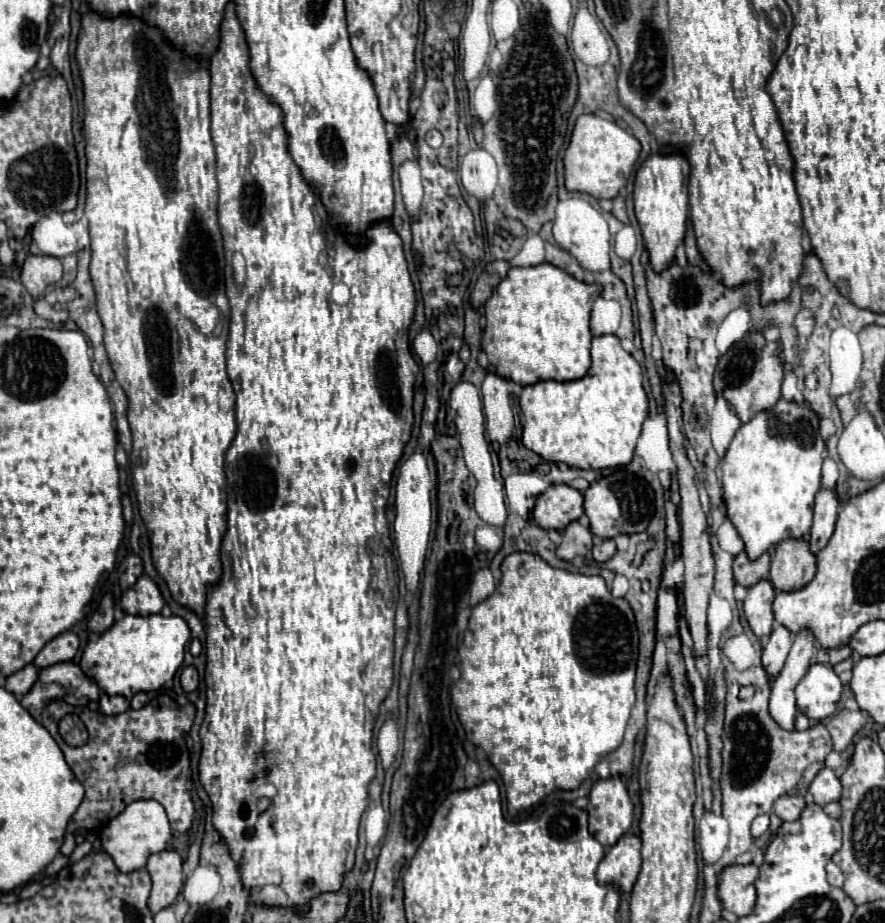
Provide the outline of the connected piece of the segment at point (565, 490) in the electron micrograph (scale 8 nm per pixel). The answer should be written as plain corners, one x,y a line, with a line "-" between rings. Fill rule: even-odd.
559,483
549,485
545,493
537,497
533,509
533,519
543,529
563,531
571,521
577,521
583,515
583,493

